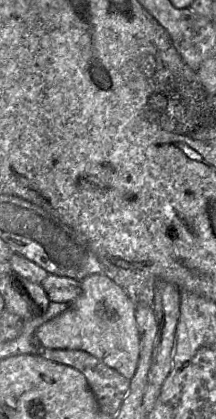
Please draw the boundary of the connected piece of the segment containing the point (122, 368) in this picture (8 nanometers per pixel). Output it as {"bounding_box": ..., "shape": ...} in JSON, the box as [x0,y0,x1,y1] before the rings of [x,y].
{"bounding_box":[35,274,140,380],"shape":[[[104,274],[89,275],[80,284],[81,295],[69,304],[66,311],[39,326],[35,335],[46,348],[85,351],[130,380],[140,356],[135,304],[119,285]]]}

